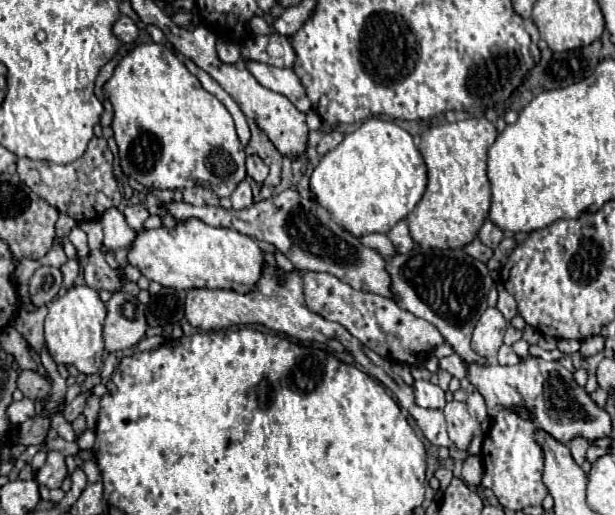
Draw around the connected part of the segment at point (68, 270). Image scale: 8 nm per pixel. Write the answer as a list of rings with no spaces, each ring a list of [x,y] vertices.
[[[68,259],[60,269],[62,269],[62,275],[64,275],[64,287],[61,287],[58,295],[53,300],[64,295],[70,285],[74,283],[74,279],[78,277],[78,261],[76,259]]]

